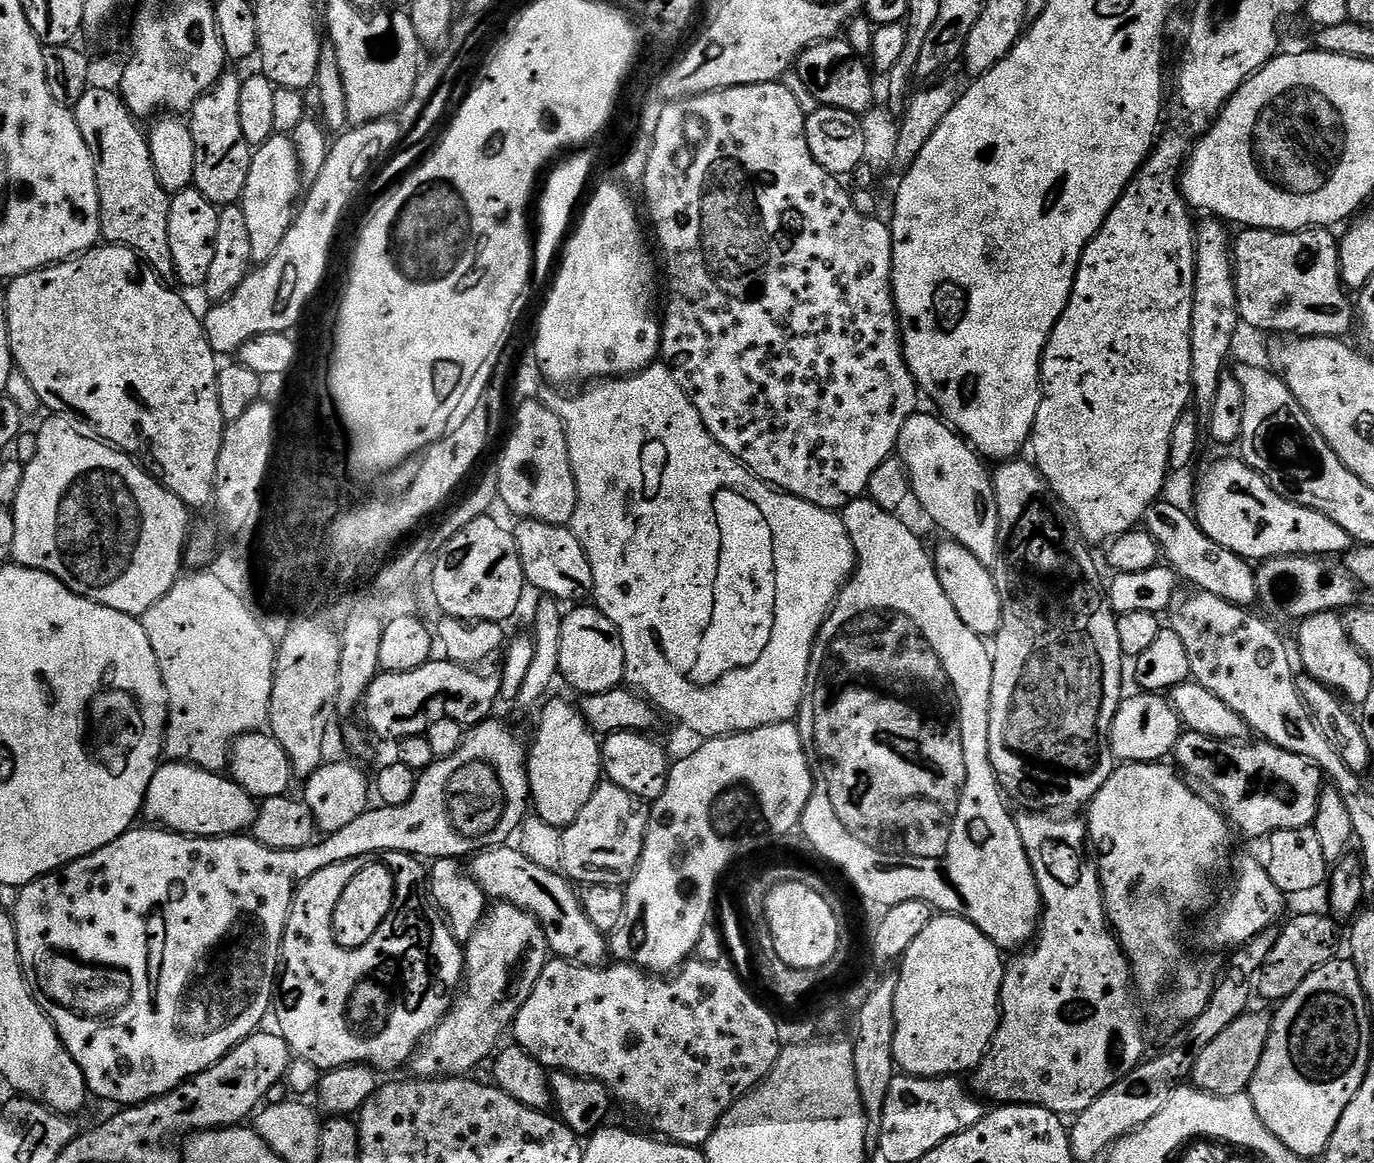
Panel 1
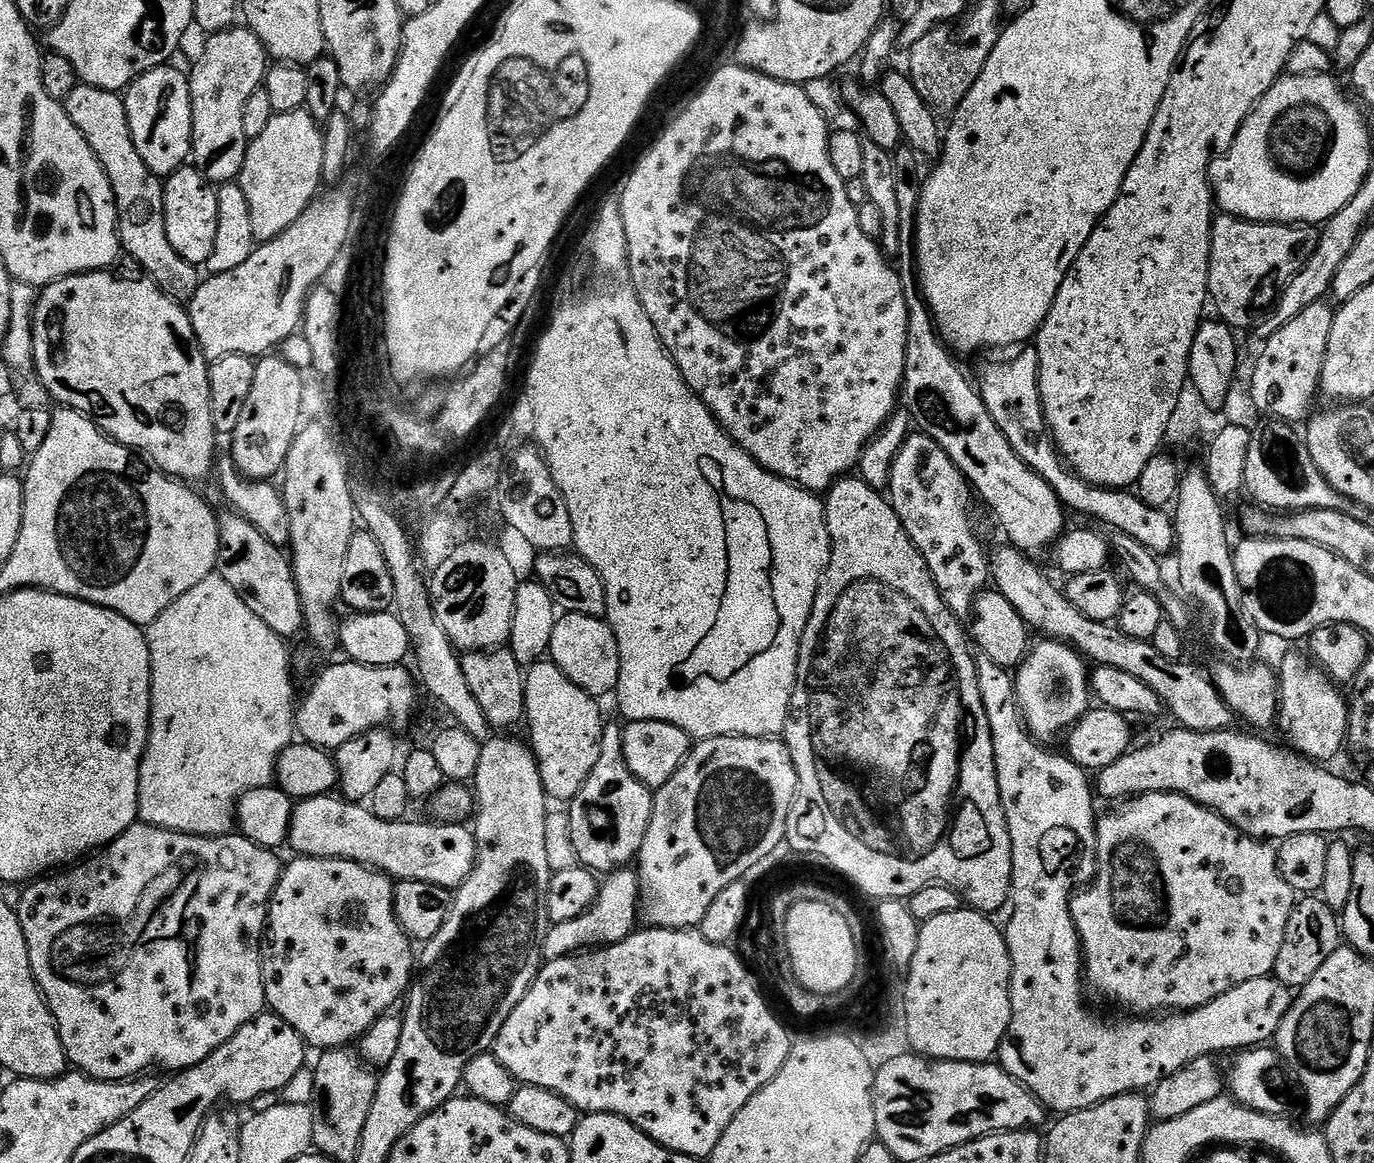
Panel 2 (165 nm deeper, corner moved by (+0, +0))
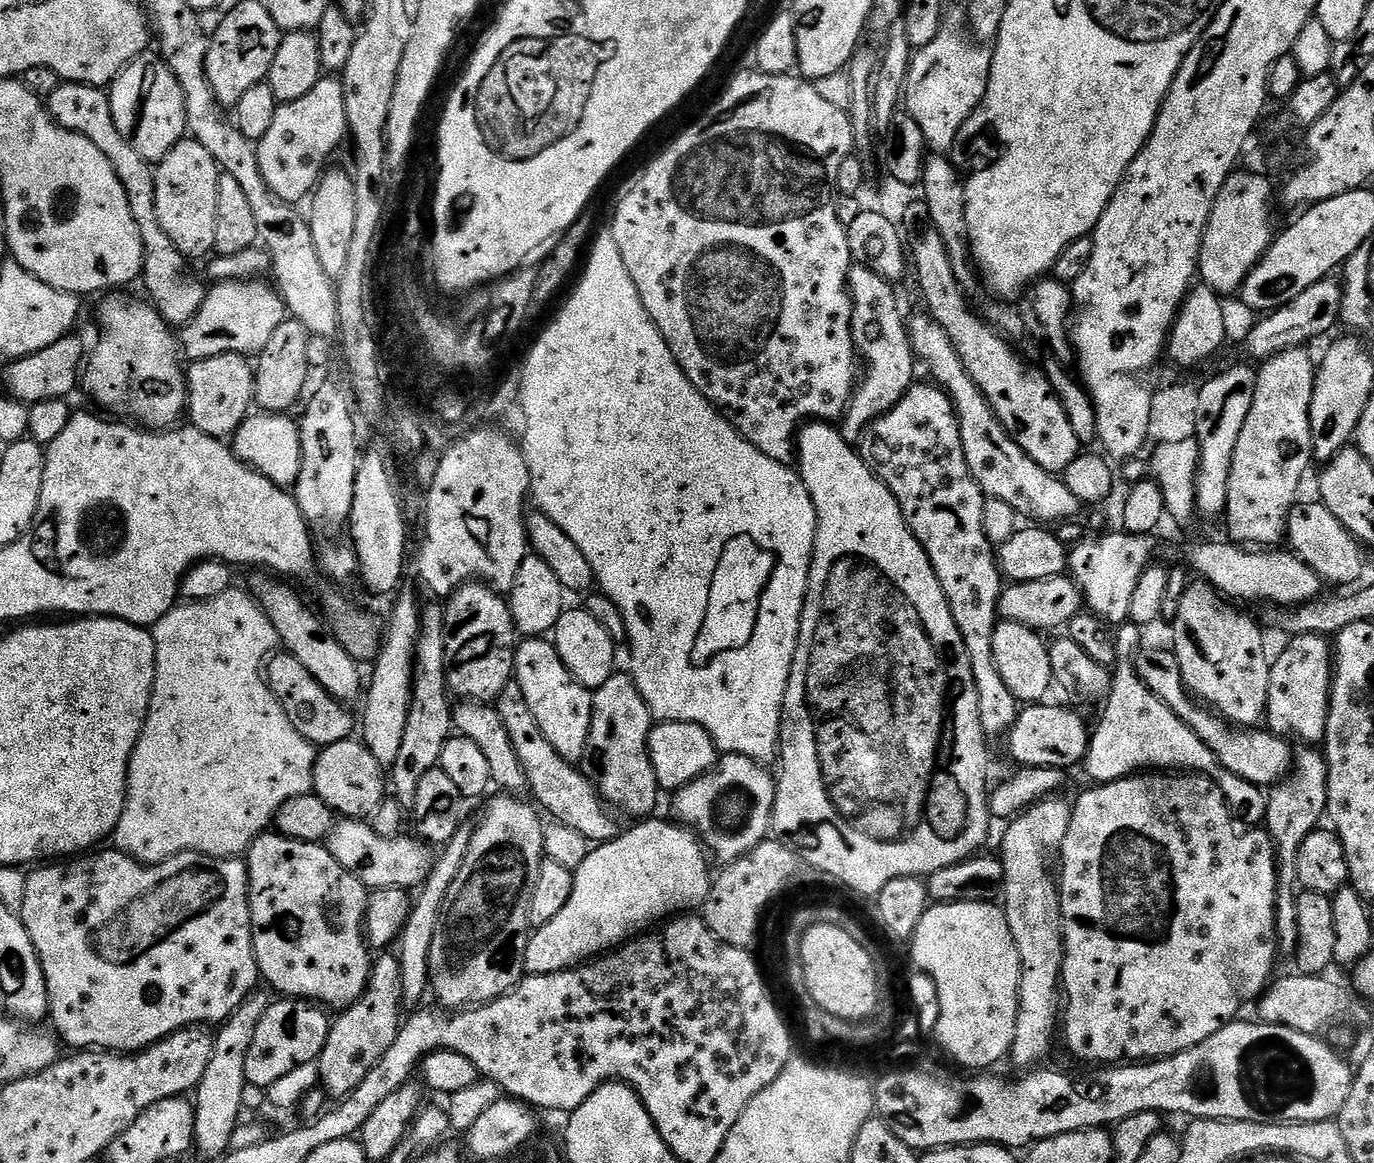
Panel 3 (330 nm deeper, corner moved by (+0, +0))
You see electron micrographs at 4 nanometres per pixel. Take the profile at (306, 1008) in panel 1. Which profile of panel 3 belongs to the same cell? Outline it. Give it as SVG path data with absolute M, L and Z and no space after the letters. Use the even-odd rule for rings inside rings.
M275 830L263 832L256 839L246 853L246 863L248 865L248 901L250 902L250 918L252 919L254 954L260 967L263 983L265 985L268 983L269 986L267 985L267 987L273 993L275 993L274 991L280 992L276 994L279 994L281 997L310 1000L328 1010L333 1010L332 1008L343 1010L351 1004L357 1004L362 998L364 991L368 988L368 980L372 976L372 966L374 963L374 956L370 951L370 945L364 931L364 915L368 913L369 889L364 887L364 883L361 880L354 878L354 874L350 874L350 870L346 870L346 866L342 866L337 862L323 843L311 844L310 842L302 842L294 838L286 838Z

